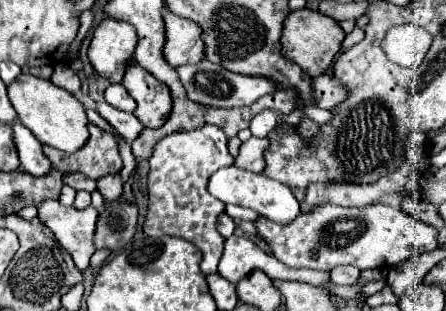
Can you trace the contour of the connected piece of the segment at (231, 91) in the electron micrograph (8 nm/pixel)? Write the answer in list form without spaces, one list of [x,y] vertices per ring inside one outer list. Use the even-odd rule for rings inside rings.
[[[202,60],[200,64],[194,64],[194,66],[180,66],[176,70],[180,76],[180,82],[184,84],[184,88],[188,92],[188,98],[198,104],[206,104],[206,106],[220,106],[220,108],[250,106],[258,98],[262,98],[278,88],[276,80],[272,80],[272,78],[236,74],[236,72],[222,68],[220,64],[212,64],[210,60]]]

